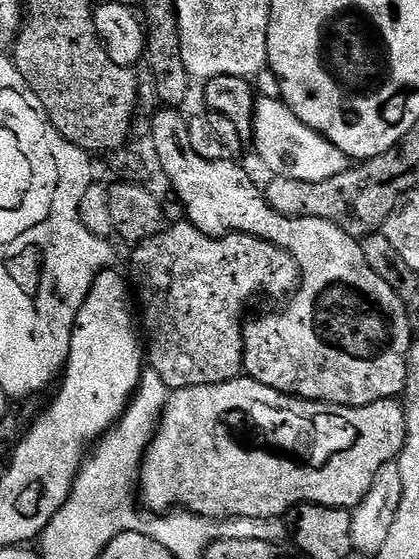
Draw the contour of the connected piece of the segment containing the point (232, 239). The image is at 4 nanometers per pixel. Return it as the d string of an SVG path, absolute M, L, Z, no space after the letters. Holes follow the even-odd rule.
M181 220L178 226L162 229L153 238L147 238L144 242L136 247L137 250L133 254L133 259L129 262L129 270L133 273L133 282L131 278L131 286L135 291L135 298L141 301L141 310L139 306L139 318L145 321L145 330L143 326L143 334L147 339L147 362L153 365L155 373L161 377L160 385L162 387L169 386L170 391L182 390L183 388L195 388L196 386L210 386L211 384L223 384L231 381L232 378L240 378L243 374L245 365L245 331L243 323L246 321L245 305L249 302L249 297L256 292L257 286L261 290L266 290L273 298L284 299L286 296L292 295L296 290L299 281L299 271L297 262L286 250L280 250L275 244L271 244L262 238L256 238L250 234L225 234L222 238L213 238L209 234L199 232L199 228L190 226L188 221ZM249 270L257 270L257 282L253 279L253 274Z

